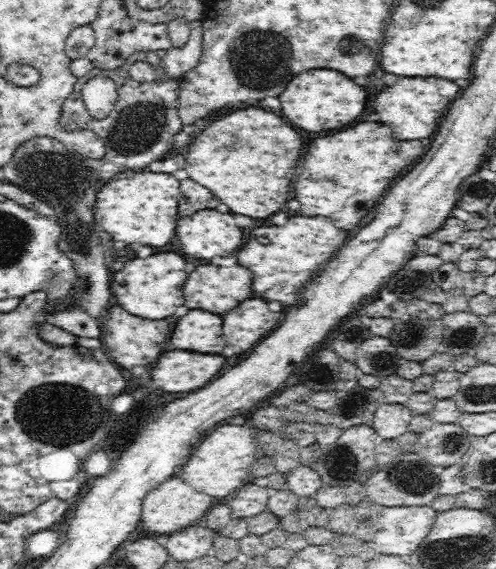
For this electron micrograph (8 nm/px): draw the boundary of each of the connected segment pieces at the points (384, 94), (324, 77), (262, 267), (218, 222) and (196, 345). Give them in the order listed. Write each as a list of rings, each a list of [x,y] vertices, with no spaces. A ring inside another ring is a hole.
[[[432,76],[422,78],[398,78],[398,82],[386,90],[382,90],[376,96],[376,112],[382,122],[396,124],[396,130],[408,130],[408,132],[394,132],[398,140],[414,140],[414,138],[428,138],[436,132],[438,124],[442,122],[444,114],[450,108],[450,102],[458,96],[460,88],[452,84],[452,80],[432,80]],[[422,128],[422,132],[420,132]],[[418,130],[418,132],[416,132]]]
[[[320,68],[312,72],[300,72],[298,76],[294,76],[286,86],[286,90],[278,96],[278,100],[282,104],[282,114],[290,122],[294,122],[304,130],[320,132],[320,130],[340,128],[356,120],[364,112],[366,90],[362,90],[362,86],[354,84],[342,72]]]
[[[292,216],[286,226],[260,226],[252,230],[248,242],[238,250],[238,264],[252,272],[252,290],[264,300],[278,300],[292,304],[298,300],[304,286],[318,270],[320,264],[328,262],[334,252],[344,246],[346,232],[336,228],[332,220],[324,216]],[[286,286],[286,288],[276,288]]]
[[[202,210],[178,220],[176,234],[182,250],[194,258],[230,256],[240,248],[242,230],[234,224],[232,214]]]
[[[190,310],[176,322],[172,344],[180,350],[222,354],[226,344],[222,336],[222,318],[212,312]]]

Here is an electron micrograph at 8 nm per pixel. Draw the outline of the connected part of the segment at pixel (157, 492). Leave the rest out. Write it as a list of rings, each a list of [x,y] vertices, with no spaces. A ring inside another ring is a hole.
[[[172,478],[172,480],[166,480],[164,484],[160,484],[158,488],[154,488],[152,492],[148,492],[142,506],[144,506],[141,512],[142,520],[144,520],[146,528],[150,532],[169,536],[190,527],[195,520],[202,519],[212,506],[212,498],[200,492],[194,492],[180,478]]]

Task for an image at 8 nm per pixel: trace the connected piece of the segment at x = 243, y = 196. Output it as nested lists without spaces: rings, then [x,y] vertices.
[[[260,108],[232,112],[204,128],[190,146],[186,172],[210,188],[234,214],[266,218],[288,202],[290,180],[298,164],[302,138],[288,120]]]

